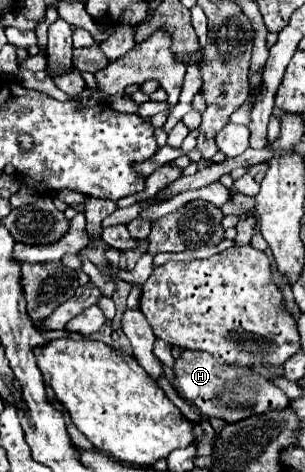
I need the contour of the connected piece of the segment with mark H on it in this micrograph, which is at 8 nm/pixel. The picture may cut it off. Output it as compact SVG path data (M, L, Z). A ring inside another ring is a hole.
M183 351L175 359L173 371L175 391L187 401L195 403L205 417L217 417L227 423L235 423L259 413L287 409L289 405L289 397L279 387L255 375L249 367L221 365L205 351Z

